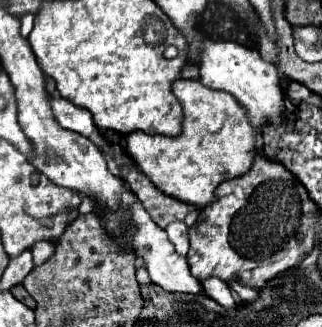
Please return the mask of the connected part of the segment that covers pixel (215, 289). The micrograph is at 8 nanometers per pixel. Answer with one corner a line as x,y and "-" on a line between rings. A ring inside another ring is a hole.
211,276
211,280
203,280
203,286
205,286
207,296
211,296
217,304
221,304
221,306
225,306
225,308
235,306
235,300
233,300
233,296
231,296
231,288
229,288
227,282

